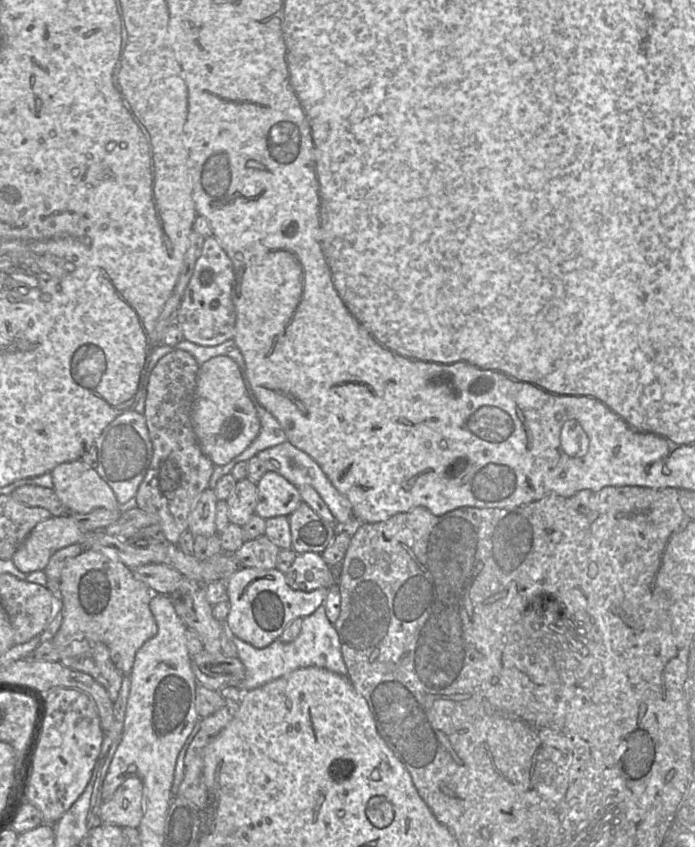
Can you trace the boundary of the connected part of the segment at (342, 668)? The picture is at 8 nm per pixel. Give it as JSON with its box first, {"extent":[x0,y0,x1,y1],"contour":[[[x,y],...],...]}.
{"extent":[224,606,347,691],"contour":[[[320,606],[311,615],[302,619],[301,631],[297,638],[289,643],[279,639],[265,648],[257,649],[250,644],[233,636],[227,626],[224,626],[224,635],[230,638],[237,650],[237,658],[245,668],[243,681],[236,685],[240,691],[251,691],[273,680],[281,678],[297,669],[318,667],[331,672],[346,675],[347,669],[341,654],[341,645],[334,625],[328,620],[324,606]]]}

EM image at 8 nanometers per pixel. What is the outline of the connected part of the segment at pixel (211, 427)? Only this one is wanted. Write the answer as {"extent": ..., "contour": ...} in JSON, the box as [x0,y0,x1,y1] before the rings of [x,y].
{"extent":[191,356,260,466],"contour":[[[215,356],[200,365],[191,420],[202,452],[215,466],[229,463],[257,437],[260,431],[258,413],[247,393],[241,370],[230,357]]]}

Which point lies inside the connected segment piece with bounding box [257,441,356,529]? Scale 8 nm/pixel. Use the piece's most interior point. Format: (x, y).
(296, 466)

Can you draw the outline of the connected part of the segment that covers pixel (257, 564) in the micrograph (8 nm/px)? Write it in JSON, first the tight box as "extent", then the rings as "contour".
{"extent":[232,535,280,570],"contour":[[[264,535],[244,542],[232,555],[238,568],[271,570],[276,566],[279,552],[280,549]]]}

